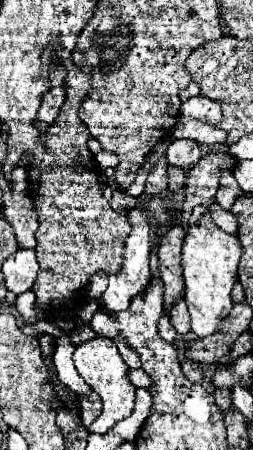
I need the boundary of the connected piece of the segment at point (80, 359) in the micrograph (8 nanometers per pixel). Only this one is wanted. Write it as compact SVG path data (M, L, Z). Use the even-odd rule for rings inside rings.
M95 337L91 341L77 345L75 353L73 353L73 361L75 361L79 375L85 379L85 383L89 383L89 387L93 387L93 391L101 397L103 404L101 415L89 427L90 433L109 431L113 425L117 425L119 421L123 421L125 417L131 415L131 411L135 407L135 385L129 381L129 377L127 377L129 367L123 361L117 345L111 339Z

